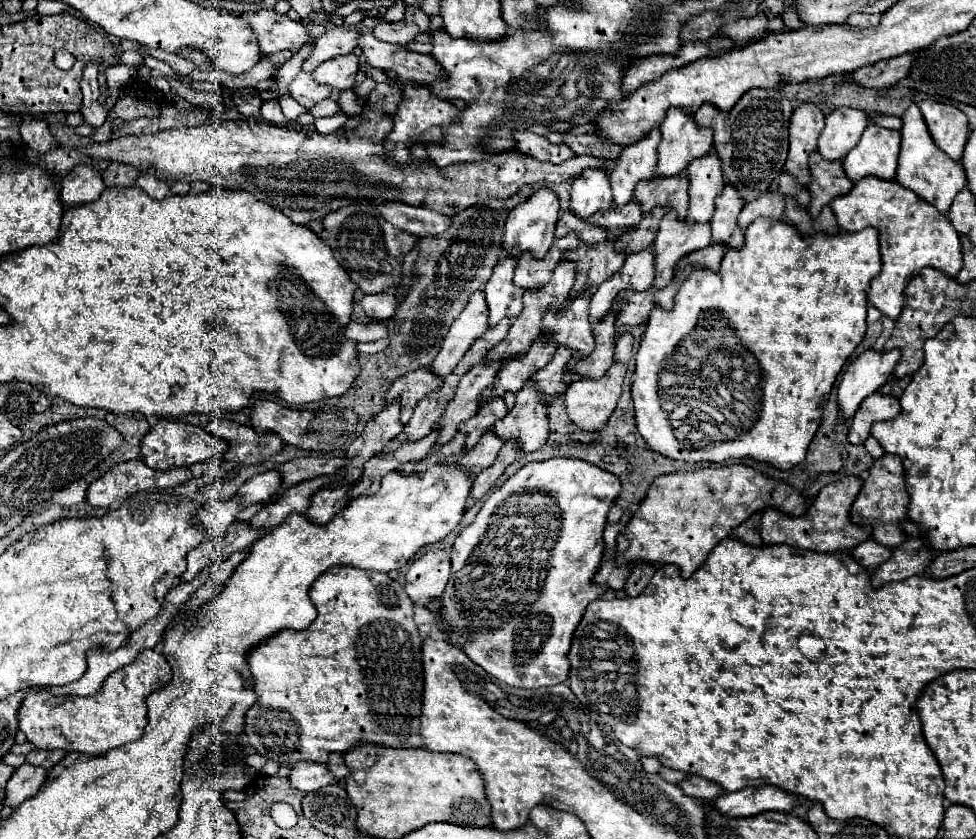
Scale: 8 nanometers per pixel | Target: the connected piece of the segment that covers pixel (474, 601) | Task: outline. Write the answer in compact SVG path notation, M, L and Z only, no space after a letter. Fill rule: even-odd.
M548 459L540 463L528 463L524 465L514 477L510 477L500 489L496 489L482 509L478 511L476 519L472 525L462 529L462 533L456 537L452 545L452 571L450 571L450 581L446 585L446 591L442 595L442 609L440 609L440 623L442 629L448 635L448 643L460 647L476 665L480 665L486 673L492 677L498 677L500 681L512 685L512 687L522 687L522 689L538 689L538 687L548 687L548 685L558 685L568 679L570 671L570 661L568 661L568 649L572 645L574 631L586 611L586 605L594 599L598 599L606 587L604 585L594 585L592 577L596 569L600 567L602 551L604 551L604 541L602 541L602 531L606 527L606 515L610 507L614 505L614 499L620 491L620 481L608 473L602 471L596 465L590 465L580 459Z

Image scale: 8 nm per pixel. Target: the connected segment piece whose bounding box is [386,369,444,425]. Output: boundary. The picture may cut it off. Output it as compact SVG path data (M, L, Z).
M418 369L418 371L410 371L404 377L400 377L398 381L394 381L394 385L388 389L386 393L386 403L390 405L392 401L398 401L402 407L402 425L406 425L414 413L414 407L418 405L420 399L424 399L428 393L440 389L442 385L442 377L436 377L430 369Z

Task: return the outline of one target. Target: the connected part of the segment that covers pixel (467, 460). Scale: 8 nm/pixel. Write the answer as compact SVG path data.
M488 431L474 449L464 451L458 459L456 459L456 467L464 467L468 469L472 475L478 475L482 469L490 467L498 455L498 451L502 449L504 441L500 437L494 435L494 431Z

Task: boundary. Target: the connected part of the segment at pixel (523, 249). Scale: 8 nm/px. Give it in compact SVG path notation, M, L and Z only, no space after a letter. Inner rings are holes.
M538 189L528 201L524 201L522 205L510 211L506 225L504 225L504 237L500 241L500 247L514 259L518 259L522 253L532 253L536 259L544 259L554 241L556 221L558 221L556 195L550 189Z

